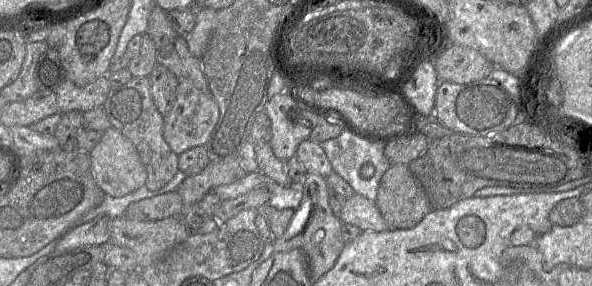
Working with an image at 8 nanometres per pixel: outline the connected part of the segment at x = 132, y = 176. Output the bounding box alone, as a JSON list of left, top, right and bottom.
[89,126,147,197]

